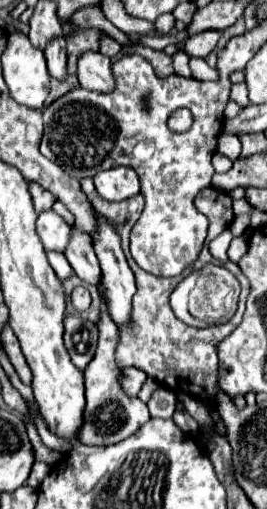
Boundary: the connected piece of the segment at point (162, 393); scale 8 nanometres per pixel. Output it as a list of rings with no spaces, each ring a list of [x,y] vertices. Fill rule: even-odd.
[[[158,387],[150,401],[148,401],[148,409],[150,409],[150,415],[152,417],[160,417],[160,419],[172,419],[172,413],[176,409],[176,395],[166,389],[166,387]]]

